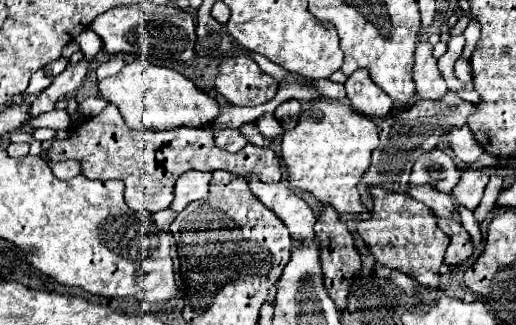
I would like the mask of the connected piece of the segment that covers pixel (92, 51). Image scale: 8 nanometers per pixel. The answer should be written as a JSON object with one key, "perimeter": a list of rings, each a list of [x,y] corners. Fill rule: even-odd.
{"perimeter":[[[84,29],[78,37],[76,37],[76,43],[80,45],[84,57],[88,57],[88,61],[92,63],[92,59],[96,57],[96,53],[102,49],[102,43],[100,43],[100,37],[96,33],[92,33],[90,29]]]}

